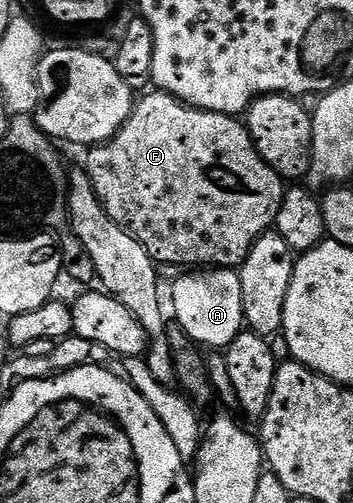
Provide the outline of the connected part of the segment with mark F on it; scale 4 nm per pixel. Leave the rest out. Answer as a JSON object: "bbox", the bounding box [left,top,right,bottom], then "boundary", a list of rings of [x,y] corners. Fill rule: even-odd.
{"bbox":[84,89,284,269],"boundary":[[[157,89],[143,94],[135,102],[134,112],[128,117],[128,121],[106,143],[99,143],[87,150],[84,170],[86,176],[92,181],[94,192],[104,205],[108,217],[116,221],[121,227],[125,227],[131,235],[144,245],[144,249],[154,258],[155,264],[175,263],[180,269],[211,269],[211,268],[241,268],[242,262],[248,257],[252,245],[258,238],[274,226],[274,218],[282,204],[282,192],[284,180],[277,175],[272,168],[260,157],[260,153],[254,147],[254,138],[250,136],[245,122],[239,121],[232,115],[221,115],[211,111],[201,111],[195,107],[187,107],[178,102],[176,97],[166,95]]]}

